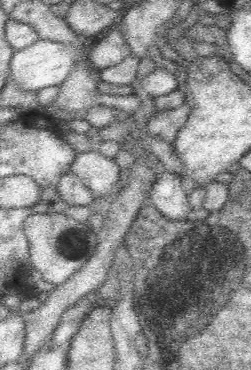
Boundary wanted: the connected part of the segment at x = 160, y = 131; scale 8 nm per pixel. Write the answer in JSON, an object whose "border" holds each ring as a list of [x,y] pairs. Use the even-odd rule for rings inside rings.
{"border":[[[186,102],[174,109],[157,110],[147,118],[145,131],[172,144],[191,111],[192,108]]]}

